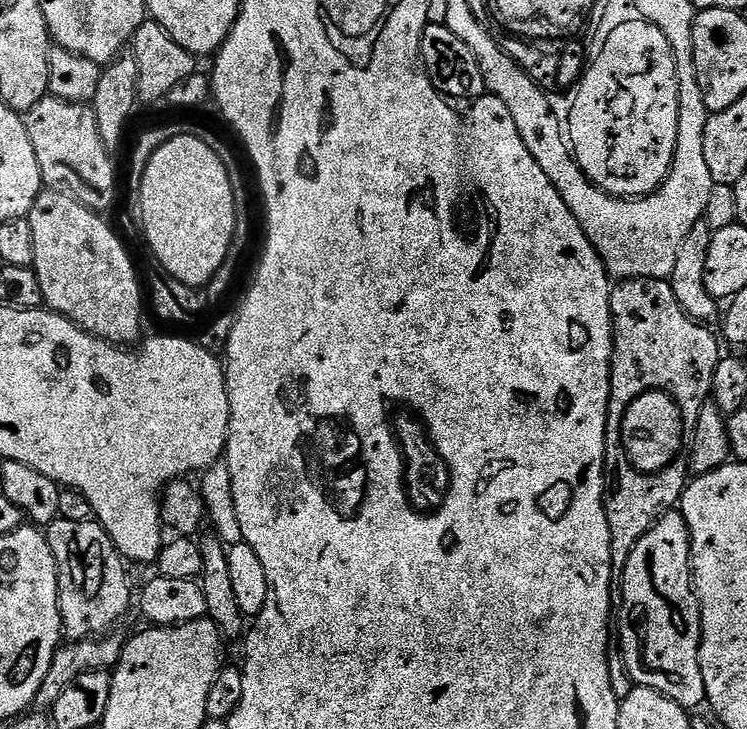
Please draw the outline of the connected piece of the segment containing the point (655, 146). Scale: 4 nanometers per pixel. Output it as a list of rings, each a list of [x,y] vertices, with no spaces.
[[[628,24],[628,27],[620,28],[616,35],[608,41],[603,56],[600,56],[600,64],[596,64],[596,68],[592,68],[592,72],[589,72],[584,92],[580,92],[579,98],[571,100],[569,108],[572,109],[568,112],[568,120],[566,116],[566,135],[570,151],[576,157],[576,164],[595,187],[610,196],[639,198],[658,191],[664,185],[664,179],[668,176],[672,159],[676,153],[678,140],[678,70],[676,69],[676,59],[670,50],[670,42],[666,42],[666,36],[662,34],[662,30],[658,30],[653,24]]]

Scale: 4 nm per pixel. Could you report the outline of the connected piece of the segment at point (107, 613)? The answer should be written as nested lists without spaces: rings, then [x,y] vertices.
[[[57,519],[47,525],[48,545],[58,566],[58,594],[60,595],[60,627],[69,641],[90,640],[111,633],[112,628],[128,612],[128,603],[133,603],[134,592],[128,589],[128,572],[120,552],[112,545],[112,539],[95,519],[86,522],[70,522]]]

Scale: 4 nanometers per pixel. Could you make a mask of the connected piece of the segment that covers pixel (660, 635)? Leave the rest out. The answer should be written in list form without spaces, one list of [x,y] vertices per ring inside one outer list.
[[[679,510],[670,511],[662,518],[658,518],[652,528],[646,530],[646,534],[642,534],[642,538],[638,538],[634,550],[630,550],[630,558],[626,562],[626,566],[622,569],[622,576],[624,576],[624,593],[621,596],[619,593],[618,596],[618,620],[620,616],[618,651],[624,656],[624,664],[628,668],[633,685],[661,692],[663,696],[678,702],[686,710],[696,710],[692,708],[698,707],[699,704],[703,705],[706,700],[706,682],[702,682],[702,670],[700,669],[700,604],[696,600],[696,594],[692,587],[692,543],[690,542],[690,534],[684,521],[684,515]]]

